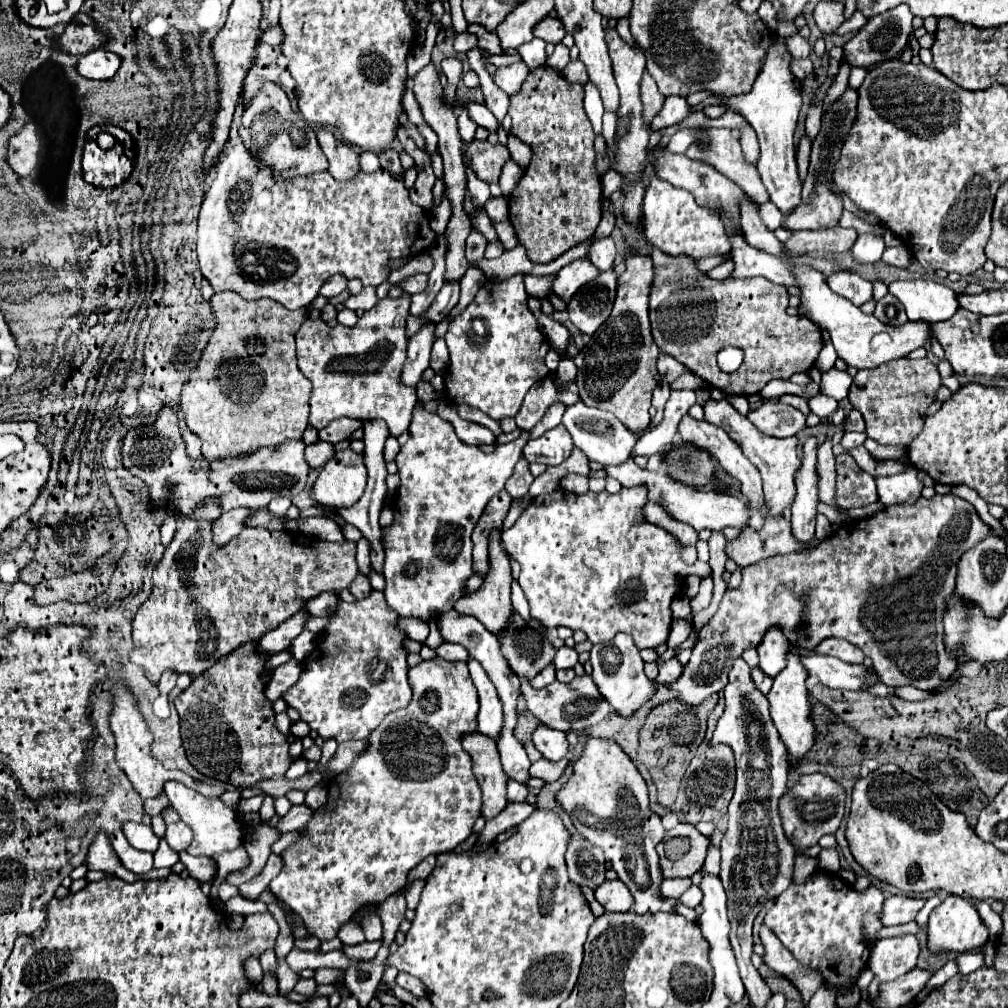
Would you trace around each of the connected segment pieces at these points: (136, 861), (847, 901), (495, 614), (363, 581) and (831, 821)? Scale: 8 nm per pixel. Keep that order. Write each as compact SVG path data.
M114 831L110 835L110 843L116 849L116 853L126 869L130 869L134 873L148 873L152 869L152 853L134 849L122 831Z
M818 869L802 885L792 881L790 887L776 897L764 923L776 933L798 963L822 975L826 987L846 989L852 987L868 967L872 947L878 941L876 933L884 927L880 923L882 907L884 895L876 885L856 891L836 873Z
M494 531L490 535L490 575L484 579L482 587L476 593L466 595L464 599L456 601L456 611L460 611L460 615L474 615L490 633L500 633L506 625L508 619L512 615L512 603L510 603L510 581L512 581L512 573L510 573L510 561L506 557L506 553L500 547L500 531Z
M358 575L358 577L352 581L350 591L352 591L352 595L354 595L356 599L364 599L364 597L368 597L368 595L372 593L370 579L368 579L366 575Z
M814 773L814 775L800 775L794 785L784 791L778 807L782 817L782 827L786 837L792 841L792 845L798 851L806 851L808 847L816 845L818 839L826 833L836 833L840 827L842 815L844 815L844 787L832 781L826 775Z

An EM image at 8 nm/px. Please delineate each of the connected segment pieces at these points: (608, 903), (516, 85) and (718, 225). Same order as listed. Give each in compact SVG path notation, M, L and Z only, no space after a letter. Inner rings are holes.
M604 881L600 887L596 887L594 897L606 911L632 911L632 893L630 889L620 881Z
M520 61L520 63L508 65L508 67L500 67L500 71L496 73L494 81L498 83L498 87L504 92L513 95L522 87L526 75L528 75L528 67L526 67L524 61Z
M652 177L650 185L646 187L642 215L648 241L654 247L662 249L664 253L670 255L684 253L694 259L702 259L708 255L720 255L730 251L730 241L726 237L722 219L714 211L700 207L688 191L678 189L672 183L662 181L660 177Z

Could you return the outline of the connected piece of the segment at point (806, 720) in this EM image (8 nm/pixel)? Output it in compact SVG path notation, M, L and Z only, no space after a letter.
M790 643L788 663L786 663L784 671L780 671L780 675L776 675L772 691L768 693L772 721L780 733L780 739L784 741L784 745L788 749L788 761L790 763L800 761L804 757L804 753L810 751L810 747L814 745L814 723L810 721L810 701L808 701L808 691L806 691L808 673L804 671L804 665L800 663L802 655L794 653L796 647L800 647L800 645Z

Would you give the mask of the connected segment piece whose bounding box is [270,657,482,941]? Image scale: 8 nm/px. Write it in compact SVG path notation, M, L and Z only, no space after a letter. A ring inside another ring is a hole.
M442 657L424 659L418 665L410 667L408 683L412 687L412 701L410 701L410 705L400 709L400 711L390 713L384 719L384 723L380 723L380 727L368 737L370 747L366 749L366 753L360 755L346 771L342 771L334 779L334 783L328 785L328 803L314 811L312 819L304 827L304 837L282 853L284 867L282 867L280 875L276 879L272 879L272 883L270 883L270 891L280 901L284 901L290 909L300 913L308 933L318 937L320 941L328 941L328 939L336 937L340 927L346 921L350 921L352 913L356 913L360 909L360 905L364 905L368 901L374 903L374 905L382 903L388 895L392 895L396 891L400 891L402 887L406 887L406 875L408 875L408 871L414 865L418 865L428 855L438 855L438 853L444 853L444 851L452 851L458 843L462 843L472 833L472 819L476 819L476 817L481 815L482 791L478 781L476 781L476 777L474 777L474 773L472 773L472 761L470 761L468 753L462 749L462 745L460 745L460 735L476 731L476 713L478 713L478 693L476 693L476 687L472 683L470 675L468 675L466 663L464 661L446 661Z

